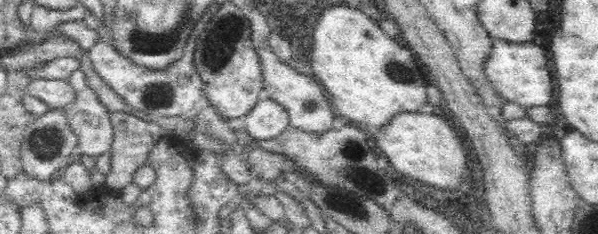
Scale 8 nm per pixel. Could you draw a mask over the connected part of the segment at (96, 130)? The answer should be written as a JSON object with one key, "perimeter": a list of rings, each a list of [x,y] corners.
{"perimeter":[[[82,69],[74,71],[68,81],[76,89],[76,103],[66,109],[68,111],[66,121],[70,131],[78,135],[76,139],[78,151],[90,157],[108,153],[108,149],[112,147],[114,129],[106,107],[98,101],[96,93],[88,87],[86,73]]]}

